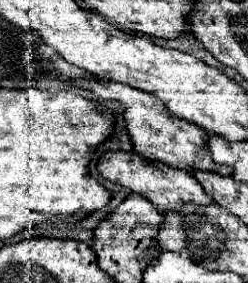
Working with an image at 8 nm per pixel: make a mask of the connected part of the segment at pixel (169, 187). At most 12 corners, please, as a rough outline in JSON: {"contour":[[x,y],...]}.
{"contour":[[135,151],[101,157],[105,179],[161,213],[213,201],[189,171]]}

